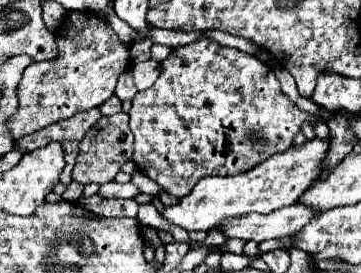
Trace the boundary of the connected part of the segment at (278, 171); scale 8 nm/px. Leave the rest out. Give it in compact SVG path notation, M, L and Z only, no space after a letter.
M315 137L301 147L289 147L285 153L269 157L265 163L257 165L247 173L239 173L233 177L203 177L189 195L177 199L175 205L163 207L161 217L187 231L209 231L221 225L223 219L237 219L251 211L271 213L279 207L291 205L307 191L307 187L319 175L327 149L329 141L321 141Z

